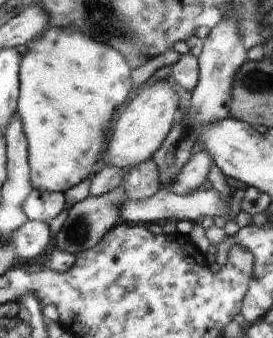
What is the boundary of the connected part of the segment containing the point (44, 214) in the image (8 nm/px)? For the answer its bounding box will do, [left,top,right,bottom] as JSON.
[23,188,66,225]

